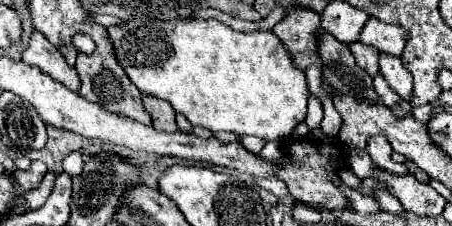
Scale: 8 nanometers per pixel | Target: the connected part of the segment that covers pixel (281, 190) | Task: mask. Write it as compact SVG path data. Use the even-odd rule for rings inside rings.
M276 176L271 178L257 177L257 182L262 188L273 192L275 196L286 196L288 194L287 186Z

